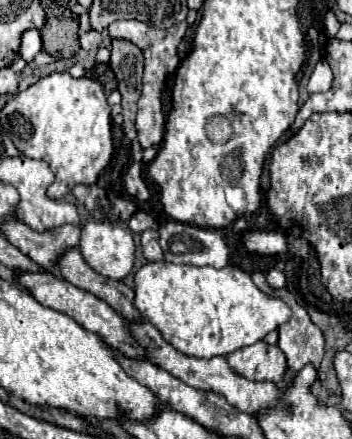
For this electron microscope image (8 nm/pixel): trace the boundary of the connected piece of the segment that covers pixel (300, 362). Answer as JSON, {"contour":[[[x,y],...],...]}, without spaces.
{"contour":[[[253,273],[251,279],[265,295],[283,299],[293,311],[291,319],[279,327],[279,341],[277,341],[277,347],[287,357],[287,367],[297,373],[301,367],[311,363],[317,369],[323,357],[325,339],[321,329],[313,325],[313,321],[309,319],[305,307],[299,305],[297,299],[287,289],[271,289],[263,273]]]}

